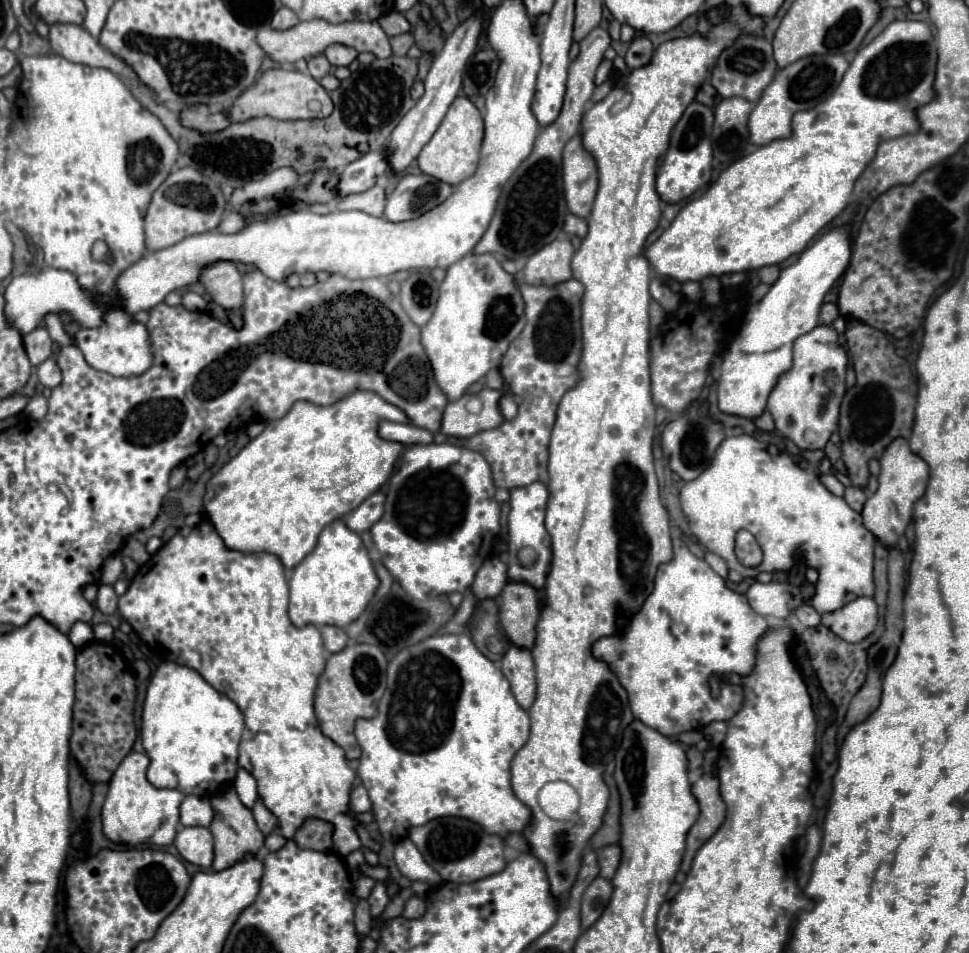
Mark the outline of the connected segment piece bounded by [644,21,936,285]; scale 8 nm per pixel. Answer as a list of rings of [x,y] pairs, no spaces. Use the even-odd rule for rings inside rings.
[[[894,21],[870,45],[862,47],[850,63],[838,89],[810,111],[800,111],[792,119],[792,137],[776,139],[738,159],[720,173],[706,193],[688,201],[672,225],[644,249],[644,257],[660,279],[700,283],[706,277],[744,273],[766,265],[780,265],[804,251],[812,237],[826,227],[848,205],[856,177],[872,161],[882,139],[902,137],[918,131],[916,107],[934,97],[932,83],[936,71],[936,39],[926,23]]]

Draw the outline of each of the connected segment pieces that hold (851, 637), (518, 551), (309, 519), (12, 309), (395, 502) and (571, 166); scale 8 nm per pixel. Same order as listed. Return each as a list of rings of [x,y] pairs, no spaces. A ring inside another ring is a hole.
[[[856,597],[834,613],[822,615],[822,625],[826,625],[840,639],[858,643],[868,637],[878,623],[878,607],[872,597]]]
[[[542,483],[518,487],[510,491],[510,515],[508,515],[508,581],[528,581],[536,591],[542,591],[550,573],[552,541],[544,527],[548,503],[548,489]]]
[[[356,391],[328,407],[298,401],[286,417],[270,421],[258,437],[254,437],[206,483],[202,509],[222,537],[226,549],[240,553],[270,553],[276,555],[286,569],[294,569],[316,547],[324,525],[342,519],[356,509],[390,477],[396,459],[406,447],[378,437],[376,429],[380,419],[408,423],[406,415],[398,407],[386,403],[380,395],[372,391]]]
[[[40,267],[40,271],[36,271],[32,275],[30,273],[18,275],[6,287],[4,297],[6,297],[6,317],[22,335],[40,327],[46,313],[66,311],[84,327],[98,327],[102,323],[102,307],[94,303],[90,293],[80,289],[80,285],[76,283],[76,277],[68,271]]]
[[[430,443],[414,445],[402,453],[398,467],[388,481],[384,515],[378,523],[372,525],[370,533],[376,549],[382,555],[384,567],[408,595],[416,599],[434,599],[444,593],[462,593],[466,587],[472,585],[480,563],[494,549],[490,548],[496,540],[493,537],[500,533],[500,507],[494,499],[494,491],[496,487],[492,483],[490,465],[480,453],[468,447],[452,443]],[[432,527],[434,533],[440,533],[444,537],[442,541],[428,541]]]
[[[580,133],[564,147],[562,179],[566,201],[570,197],[570,213],[588,217],[598,191],[598,167],[592,153],[584,149]]]

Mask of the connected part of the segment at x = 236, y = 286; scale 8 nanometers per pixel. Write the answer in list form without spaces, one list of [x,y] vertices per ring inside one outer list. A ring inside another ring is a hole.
[[[218,261],[202,271],[200,283],[206,287],[210,297],[228,311],[242,309],[242,275],[230,261]]]

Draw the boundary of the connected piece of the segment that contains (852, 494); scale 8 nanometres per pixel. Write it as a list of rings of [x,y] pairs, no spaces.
[[[850,485],[850,487],[846,487],[844,499],[846,499],[846,503],[848,503],[854,511],[860,511],[862,505],[864,505],[864,501],[866,501],[866,495],[864,495],[864,491],[862,491],[860,487]]]

